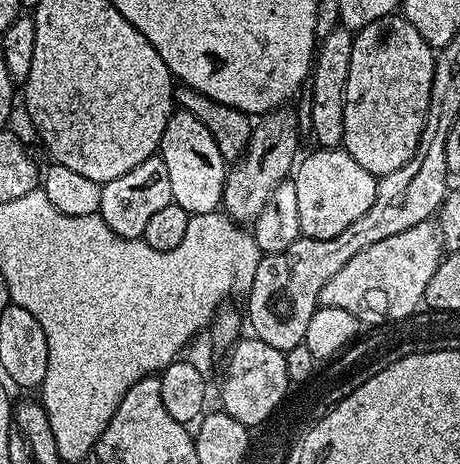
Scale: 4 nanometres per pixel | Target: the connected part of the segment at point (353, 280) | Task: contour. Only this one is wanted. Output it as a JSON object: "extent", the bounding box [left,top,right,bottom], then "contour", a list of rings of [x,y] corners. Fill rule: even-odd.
{"extent":[319,220,444,325],"contour":[[[426,220],[409,230],[401,230],[401,234],[393,234],[393,238],[385,238],[385,242],[376,242],[374,246],[361,250],[361,254],[353,254],[353,258],[349,258],[349,262],[345,262],[345,266],[341,266],[325,286],[321,286],[319,307],[337,306],[337,310],[349,310],[349,314],[356,316],[364,325],[383,324],[386,320],[402,322],[415,315],[424,303],[423,295],[429,286],[429,278],[433,278],[444,255],[443,235],[439,232],[438,223]]]}

